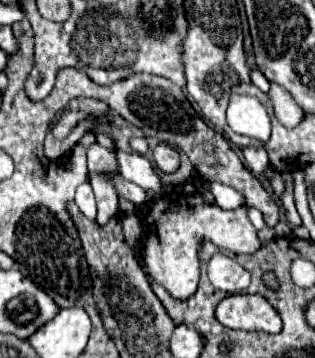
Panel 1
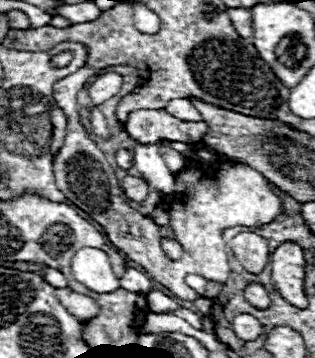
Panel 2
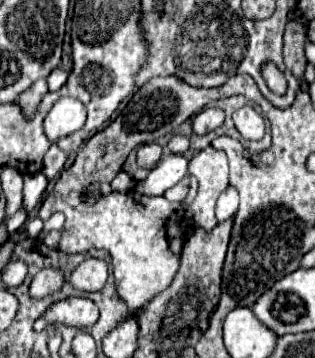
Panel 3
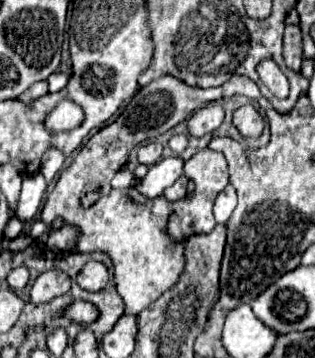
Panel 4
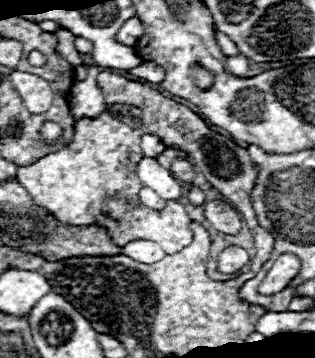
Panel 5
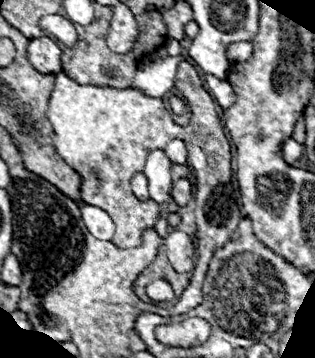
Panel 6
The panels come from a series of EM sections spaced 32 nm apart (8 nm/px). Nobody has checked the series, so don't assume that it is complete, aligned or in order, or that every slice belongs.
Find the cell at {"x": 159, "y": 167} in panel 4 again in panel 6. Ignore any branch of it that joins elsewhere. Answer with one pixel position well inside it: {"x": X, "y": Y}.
{"x": 156, "y": 167}

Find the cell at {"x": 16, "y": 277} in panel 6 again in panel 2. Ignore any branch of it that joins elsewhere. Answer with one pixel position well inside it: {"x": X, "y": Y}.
{"x": 242, "y": 18}

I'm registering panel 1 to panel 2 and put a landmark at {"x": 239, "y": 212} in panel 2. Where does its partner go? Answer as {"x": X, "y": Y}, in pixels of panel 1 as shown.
{"x": 187, "y": 262}

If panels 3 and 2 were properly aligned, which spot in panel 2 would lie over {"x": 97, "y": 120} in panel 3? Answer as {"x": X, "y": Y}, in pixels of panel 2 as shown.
{"x": 97, "y": 238}

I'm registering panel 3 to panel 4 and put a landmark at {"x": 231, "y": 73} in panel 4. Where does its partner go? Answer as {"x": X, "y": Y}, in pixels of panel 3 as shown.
{"x": 231, "y": 74}

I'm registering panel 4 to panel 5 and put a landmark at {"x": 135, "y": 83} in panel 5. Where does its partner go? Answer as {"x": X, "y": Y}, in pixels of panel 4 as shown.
{"x": 59, "y": 183}

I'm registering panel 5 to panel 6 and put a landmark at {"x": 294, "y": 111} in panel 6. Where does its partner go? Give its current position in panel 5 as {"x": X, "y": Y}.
{"x": 213, "y": 37}

